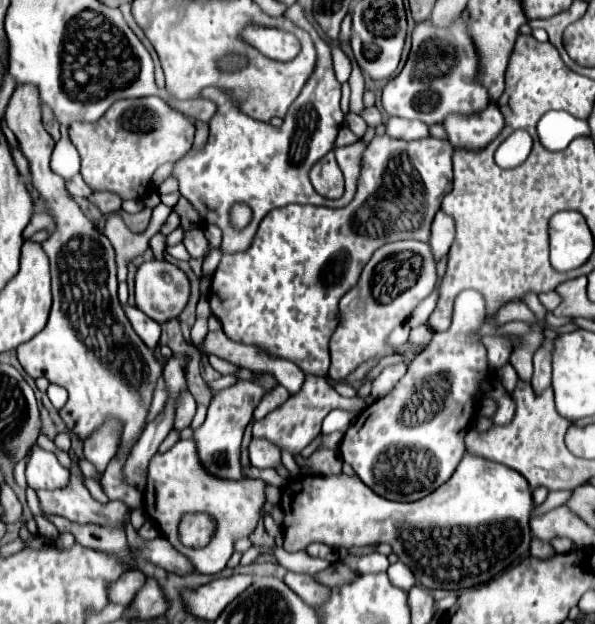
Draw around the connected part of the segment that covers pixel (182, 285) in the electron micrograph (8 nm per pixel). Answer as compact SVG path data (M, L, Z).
M159 260L143 262L139 266L137 276L135 276L135 300L137 300L137 308L141 312L145 312L151 320L163 324L173 318L179 318L179 314L183 312L183 308L189 302L189 294L191 294L189 278L177 266L173 266L169 262L159 262Z

